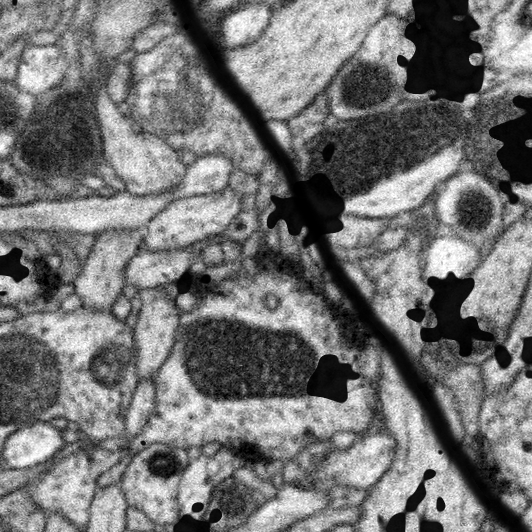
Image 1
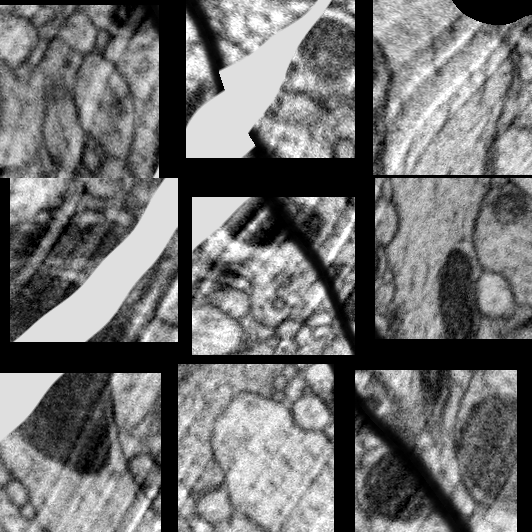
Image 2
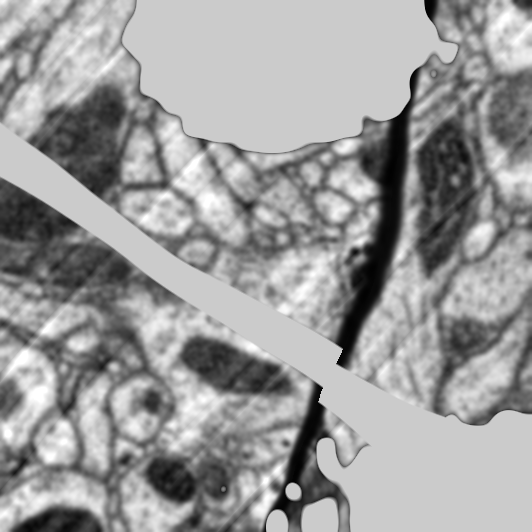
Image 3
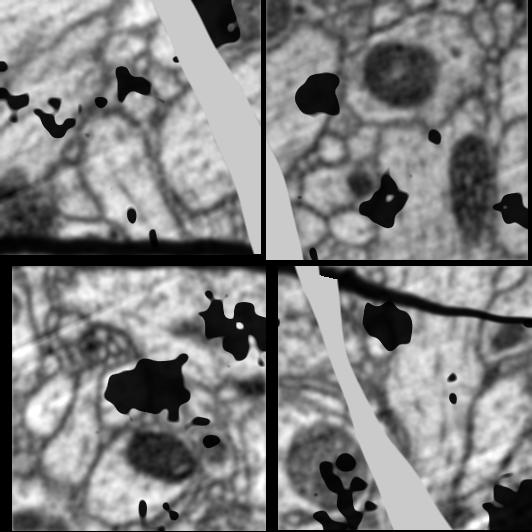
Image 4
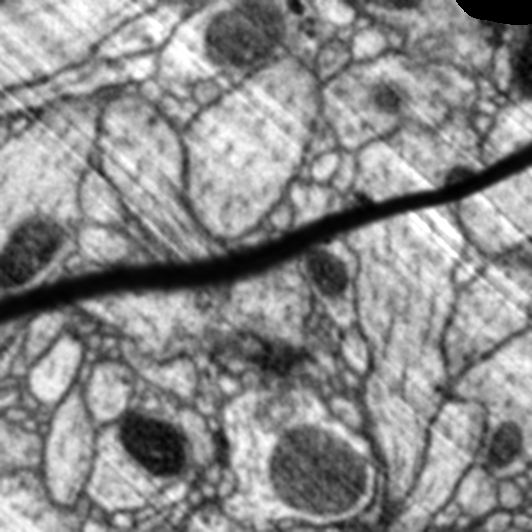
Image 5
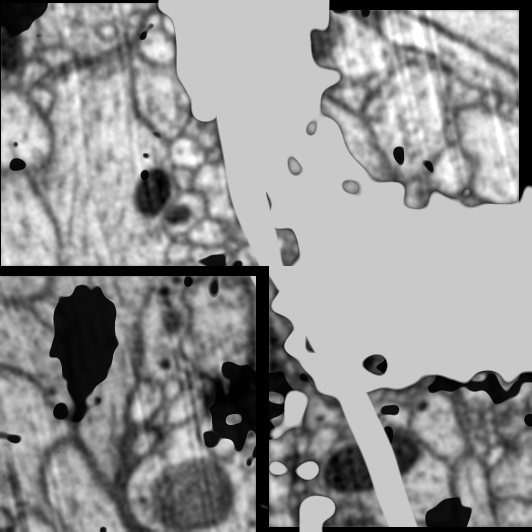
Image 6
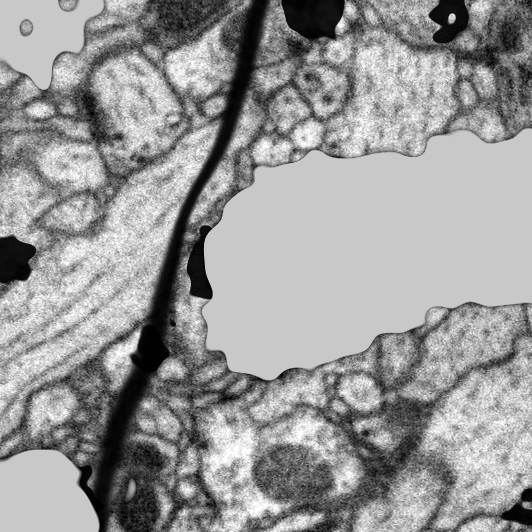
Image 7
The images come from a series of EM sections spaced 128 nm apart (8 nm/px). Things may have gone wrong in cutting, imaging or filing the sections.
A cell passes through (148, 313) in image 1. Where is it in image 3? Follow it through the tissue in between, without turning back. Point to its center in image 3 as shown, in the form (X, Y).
(138, 406)

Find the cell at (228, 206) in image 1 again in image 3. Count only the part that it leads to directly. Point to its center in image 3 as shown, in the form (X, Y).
(158, 211)

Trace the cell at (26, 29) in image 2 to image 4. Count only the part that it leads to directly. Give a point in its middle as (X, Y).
(45, 408)

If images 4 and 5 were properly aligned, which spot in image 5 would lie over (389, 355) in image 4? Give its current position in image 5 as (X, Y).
(359, 352)

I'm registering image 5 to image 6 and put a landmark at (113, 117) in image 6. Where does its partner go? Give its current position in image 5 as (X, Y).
(407, 131)

